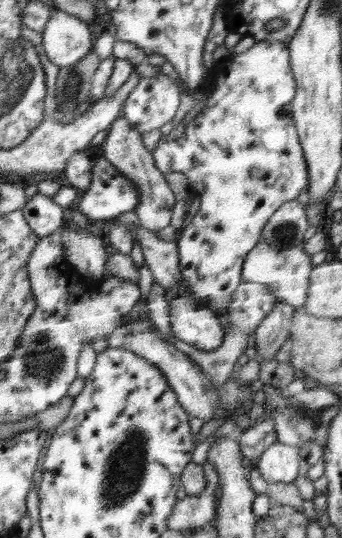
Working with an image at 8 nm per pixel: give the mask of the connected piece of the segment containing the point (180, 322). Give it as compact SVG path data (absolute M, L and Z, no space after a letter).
M177 297L168 300L170 325L179 341L193 346L204 354L217 350L224 343L226 331L216 314L207 307L199 307L193 299Z

